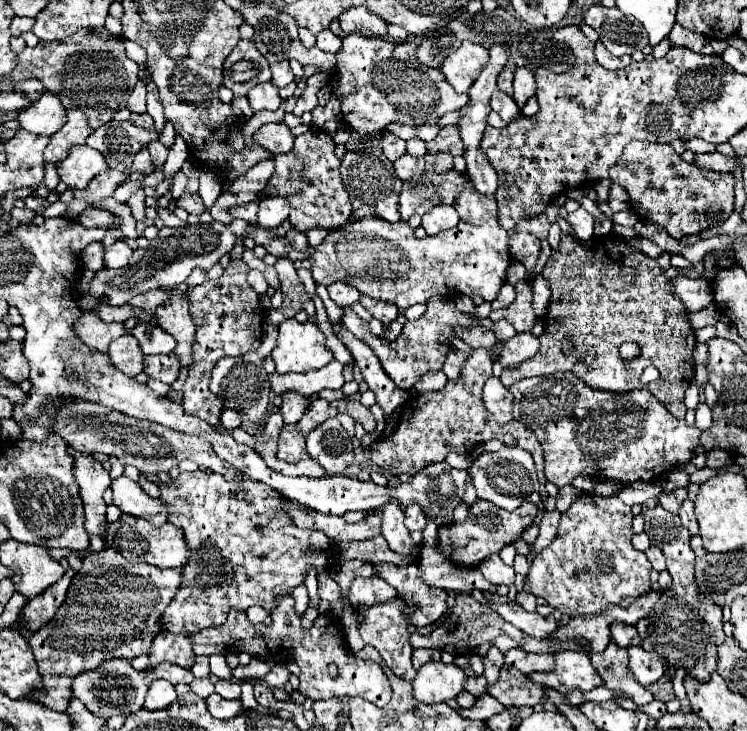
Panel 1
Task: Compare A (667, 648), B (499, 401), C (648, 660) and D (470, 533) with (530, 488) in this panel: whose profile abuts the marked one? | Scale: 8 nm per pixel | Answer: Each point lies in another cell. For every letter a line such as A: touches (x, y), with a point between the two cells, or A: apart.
A: apart
B: apart
C: apart
D: touches (508, 509)

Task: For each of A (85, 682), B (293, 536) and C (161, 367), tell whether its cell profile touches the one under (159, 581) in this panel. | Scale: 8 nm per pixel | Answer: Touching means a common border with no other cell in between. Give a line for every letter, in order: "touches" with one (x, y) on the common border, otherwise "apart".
A: touches (94, 669)
B: touches (164, 609)
C: apart

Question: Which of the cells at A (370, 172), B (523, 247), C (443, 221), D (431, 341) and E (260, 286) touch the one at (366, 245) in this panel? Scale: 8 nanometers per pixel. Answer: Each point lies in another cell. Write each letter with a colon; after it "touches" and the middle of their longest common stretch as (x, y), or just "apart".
A: touches (378, 218)
B: touches (509, 249)
C: touches (450, 227)
D: touches (438, 297)
E: apart

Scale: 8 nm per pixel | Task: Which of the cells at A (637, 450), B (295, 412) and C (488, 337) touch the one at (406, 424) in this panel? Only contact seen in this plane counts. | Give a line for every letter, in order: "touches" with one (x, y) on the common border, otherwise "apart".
A: touches (537, 441)
B: apart
C: touches (482, 347)

